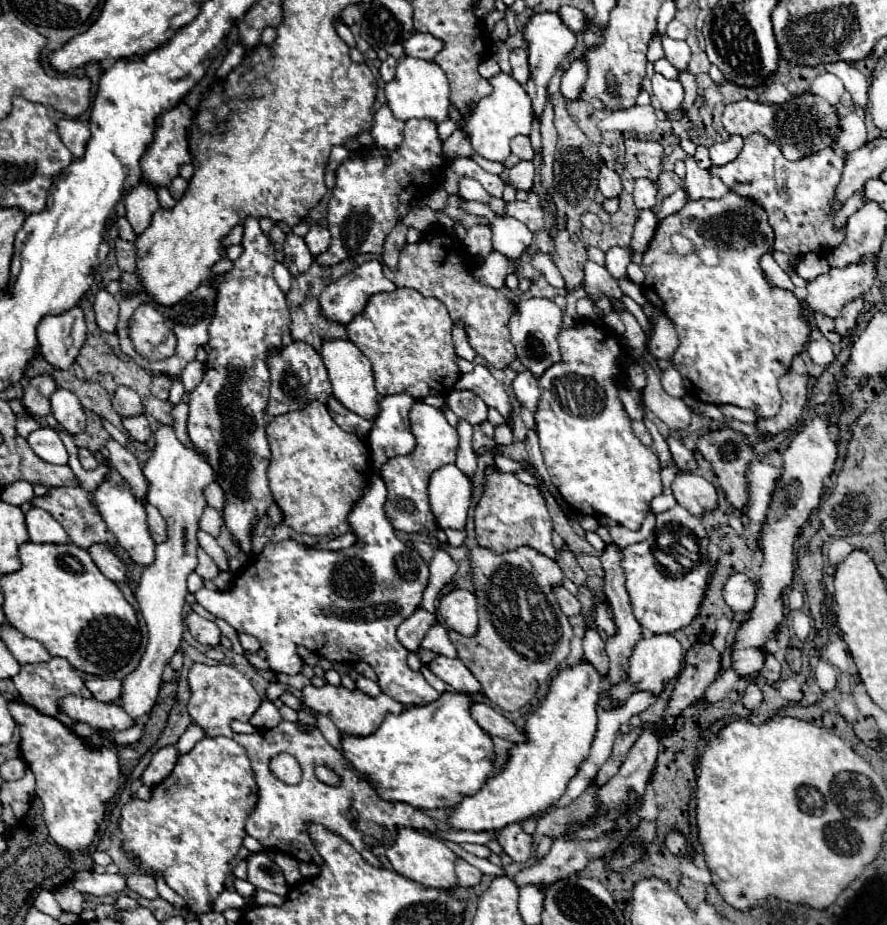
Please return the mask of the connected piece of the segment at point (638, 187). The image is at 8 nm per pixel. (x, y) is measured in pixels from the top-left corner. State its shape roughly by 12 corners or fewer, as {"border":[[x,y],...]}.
{"border":[[635,180],[633,202],[639,210],[655,206],[655,184]]}

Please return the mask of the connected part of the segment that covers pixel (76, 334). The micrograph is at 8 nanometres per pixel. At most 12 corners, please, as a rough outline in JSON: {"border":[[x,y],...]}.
{"border":[[83,310],[47,316],[39,352],[69,370],[85,342]]}

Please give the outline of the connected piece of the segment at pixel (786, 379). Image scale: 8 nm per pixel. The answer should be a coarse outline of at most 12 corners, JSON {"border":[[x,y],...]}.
{"border":[[807,374],[783,376],[783,408],[755,422],[761,438],[789,430],[807,402]]}

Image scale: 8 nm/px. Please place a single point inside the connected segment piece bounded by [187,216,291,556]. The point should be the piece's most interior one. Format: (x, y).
(227, 418)

